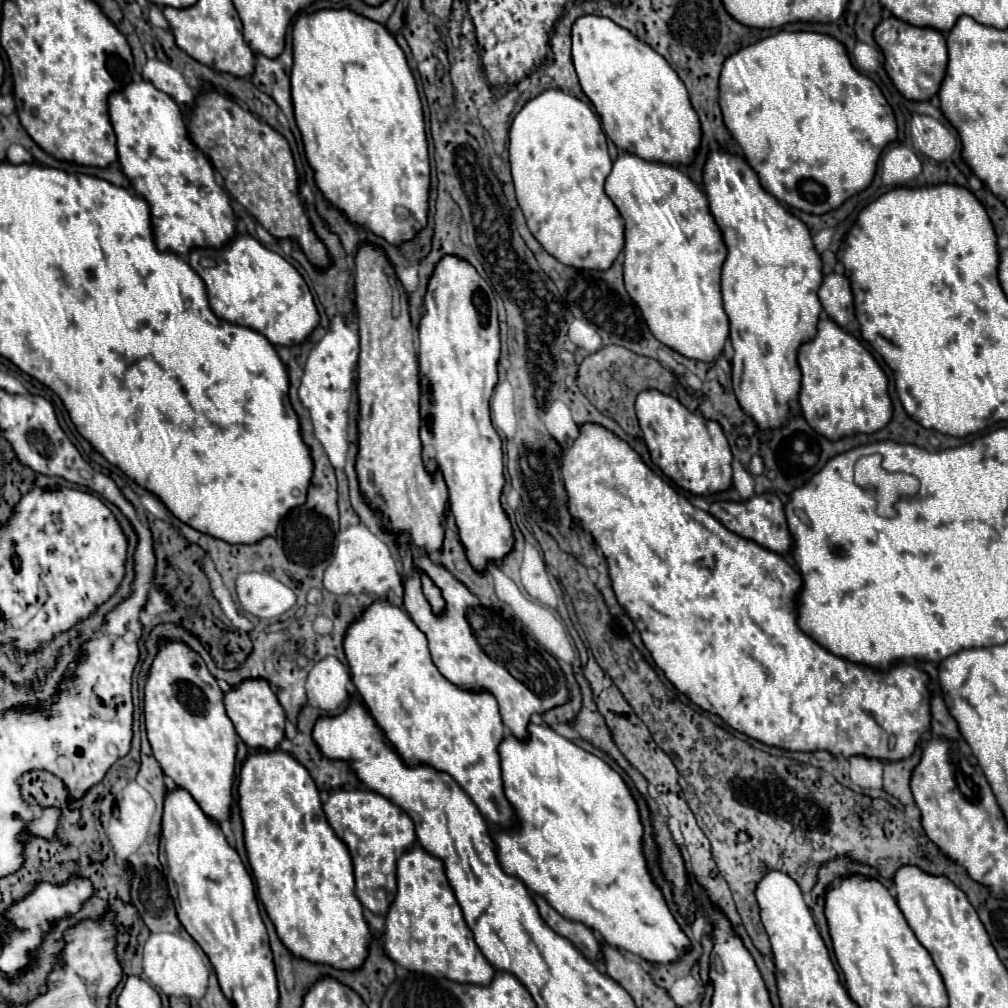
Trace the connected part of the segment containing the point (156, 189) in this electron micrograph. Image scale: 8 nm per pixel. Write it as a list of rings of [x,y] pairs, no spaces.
[[[139,81],[127,85],[109,97],[109,115],[117,135],[117,151],[123,173],[133,183],[137,195],[141,195],[151,207],[151,221],[155,229],[155,243],[159,251],[169,251],[175,255],[189,255],[195,247],[221,249],[237,233],[237,215],[231,207],[229,195],[217,185],[215,173],[207,157],[189,141],[187,127],[181,117],[179,105],[163,91],[155,89],[149,81]]]

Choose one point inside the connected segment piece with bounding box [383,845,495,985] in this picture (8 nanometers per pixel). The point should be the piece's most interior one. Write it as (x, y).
(426, 932)

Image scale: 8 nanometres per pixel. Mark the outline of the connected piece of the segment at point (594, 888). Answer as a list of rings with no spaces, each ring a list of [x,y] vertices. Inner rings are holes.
[[[531,723],[529,733],[529,741],[519,741],[509,735],[499,745],[505,795],[519,817],[519,829],[493,831],[499,863],[533,893],[545,897],[565,919],[579,921],[599,931],[609,945],[651,963],[675,963],[687,953],[691,941],[679,927],[647,869],[643,855],[643,823],[629,785],[603,759],[577,747],[551,727]]]

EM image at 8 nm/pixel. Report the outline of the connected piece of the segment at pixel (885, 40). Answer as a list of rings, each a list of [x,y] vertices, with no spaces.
[[[889,17],[875,29],[875,41],[885,55],[885,71],[897,91],[911,101],[929,101],[945,77],[947,69],[947,43],[945,35],[937,29],[921,29],[901,19]]]

